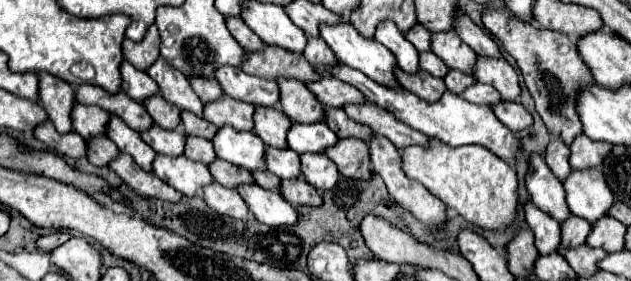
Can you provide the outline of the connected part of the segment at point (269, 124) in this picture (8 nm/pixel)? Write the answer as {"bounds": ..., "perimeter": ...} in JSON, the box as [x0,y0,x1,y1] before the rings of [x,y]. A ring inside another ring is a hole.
{"bounds":[254,106,292,150],"perimeter":[[[262,106],[256,108],[254,114],[254,134],[262,138],[266,146],[286,150],[288,148],[288,130],[292,128],[292,120],[280,110],[264,110]]]}

